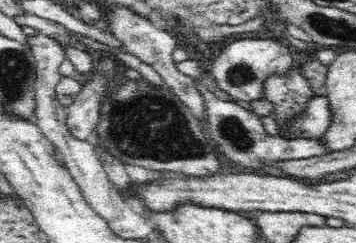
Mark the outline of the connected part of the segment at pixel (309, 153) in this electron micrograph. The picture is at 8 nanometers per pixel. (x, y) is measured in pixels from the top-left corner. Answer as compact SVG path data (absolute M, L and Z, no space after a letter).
M197 83L197 89L204 98L206 113L208 114L209 124L205 127L206 133L211 141L218 144L218 152L222 153L230 159L238 170L247 170L259 172L262 169L268 169L276 160L289 159L306 159L310 157L322 157L332 153L328 150L328 146L320 145L318 138L294 138L292 140L284 137L274 138L270 136L262 121L252 110L236 104L232 101L218 101L212 92L210 92L205 85Z

